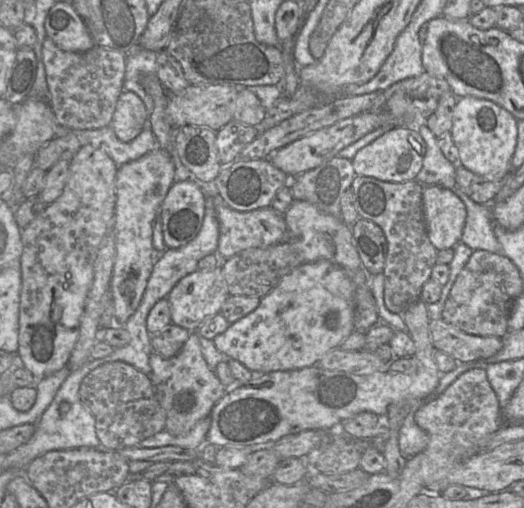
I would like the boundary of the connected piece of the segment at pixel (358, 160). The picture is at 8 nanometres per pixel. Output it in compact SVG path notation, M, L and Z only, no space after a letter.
M397 127L359 150L351 161L357 176L402 183L416 179L422 168L425 153L426 143L418 131L406 127Z

